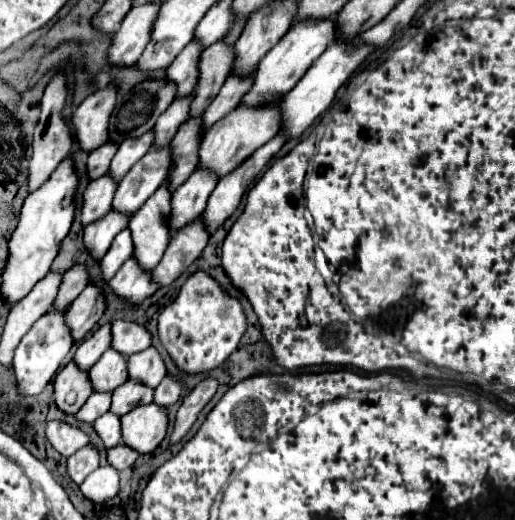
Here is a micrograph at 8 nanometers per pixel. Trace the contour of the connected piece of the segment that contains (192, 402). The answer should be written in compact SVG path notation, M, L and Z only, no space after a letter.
M206 378L202 380L202 384L198 384L182 402L182 406L178 408L176 414L176 422L174 422L174 430L170 434L170 446L180 442L184 438L184 434L192 428L192 424L196 422L200 410L210 402L210 398L216 394L218 382L214 378Z

